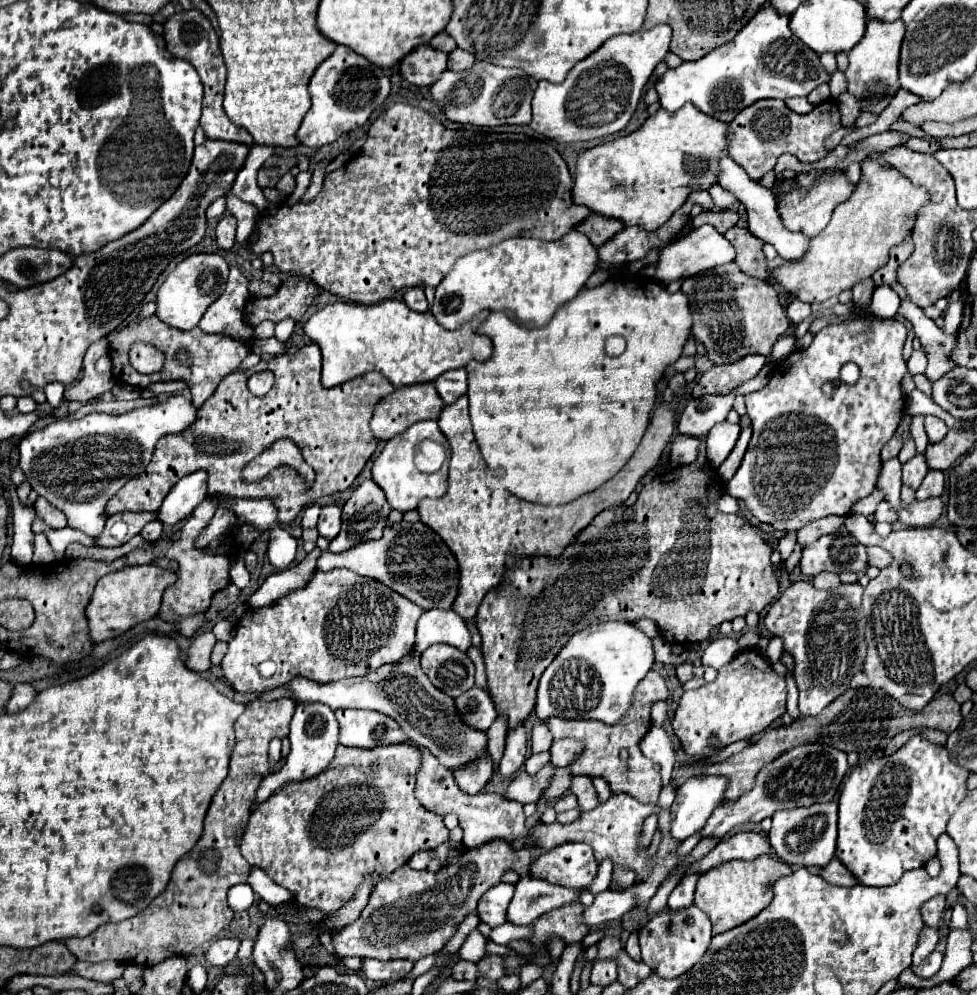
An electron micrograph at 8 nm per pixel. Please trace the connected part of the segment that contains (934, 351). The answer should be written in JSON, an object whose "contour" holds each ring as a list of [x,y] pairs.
{"contour":[[[903,303],[899,307],[899,313],[913,323],[913,331],[921,339],[921,345],[927,351],[929,365],[925,371],[925,377],[929,381],[935,381],[941,375],[945,375],[949,369],[953,369],[953,363],[949,361],[949,351],[953,349],[957,335],[945,335],[935,325],[935,321],[925,317],[923,309],[913,303]]]}

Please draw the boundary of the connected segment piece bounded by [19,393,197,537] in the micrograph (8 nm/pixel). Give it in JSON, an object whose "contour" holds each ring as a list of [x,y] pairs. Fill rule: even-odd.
{"contour":[[[179,393],[123,415],[91,413],[73,421],[61,419],[21,439],[19,465],[31,487],[67,515],[71,529],[97,537],[107,521],[105,503],[147,467],[159,437],[181,433],[195,421],[197,407]]]}

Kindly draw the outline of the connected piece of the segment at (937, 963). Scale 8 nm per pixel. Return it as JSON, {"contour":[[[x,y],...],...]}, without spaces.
{"contour":[[[933,951],[933,953],[929,955],[929,959],[927,959],[919,969],[917,969],[917,975],[919,975],[919,977],[929,979],[929,977],[937,975],[937,971],[941,969],[941,963],[943,963],[943,953]]]}

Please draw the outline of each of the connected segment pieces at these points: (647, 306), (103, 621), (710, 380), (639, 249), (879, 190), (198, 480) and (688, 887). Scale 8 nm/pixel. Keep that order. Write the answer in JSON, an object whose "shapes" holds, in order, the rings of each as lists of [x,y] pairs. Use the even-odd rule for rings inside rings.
{"shapes":[[[[626,275],[625,279],[609,278],[603,285],[595,287],[595,289],[583,289],[573,301],[569,301],[567,305],[557,309],[553,319],[541,329],[521,327],[521,325],[513,323],[501,311],[495,311],[477,329],[477,333],[487,335],[493,341],[493,355],[487,361],[469,361],[469,365],[467,365],[469,415],[471,415],[471,423],[473,423],[473,431],[475,431],[475,439],[477,439],[477,445],[481,449],[481,455],[483,455],[487,467],[493,473],[497,473],[501,485],[505,489],[509,489],[513,495],[517,495],[525,501],[531,501],[531,503],[561,505],[561,503],[569,503],[569,501],[593,491],[593,489],[597,489],[599,485],[603,485],[633,455],[633,451],[637,449],[637,445],[639,445],[639,441],[641,441],[641,437],[649,425],[649,417],[651,417],[651,411],[655,405],[655,397],[657,397],[655,383],[661,379],[665,367],[679,359],[679,355],[683,351],[683,343],[687,341],[687,337],[691,333],[691,313],[689,313],[689,301],[681,291],[669,293],[663,285],[657,285],[657,281],[653,281],[651,277]],[[611,335],[621,335],[627,343],[625,351],[619,357],[609,357],[605,353],[605,341]]],[[[155,563],[149,565],[135,565],[125,567],[121,571],[113,571],[101,577],[95,585],[95,593],[85,609],[89,621],[89,637],[93,643],[101,643],[105,639],[117,637],[119,633],[127,631],[129,627],[153,619],[159,613],[161,595],[165,587],[177,581],[177,575],[171,569],[163,569]]],[[[753,353],[751,357],[743,357],[735,363],[723,363],[723,365],[713,365],[707,373],[703,373],[693,385],[691,385],[691,395],[701,397],[705,393],[729,393],[737,385],[741,385],[747,379],[753,379],[763,365],[767,363],[765,357]]],[[[693,191],[693,193],[689,193],[689,197],[687,197],[687,199],[685,199],[685,203],[681,205],[681,209],[677,209],[677,211],[671,215],[671,219],[669,219],[663,227],[659,227],[655,233],[647,233],[647,231],[643,231],[643,229],[639,229],[639,227],[623,227],[623,229],[613,237],[613,239],[609,239],[607,243],[603,243],[603,245],[597,249],[599,261],[603,261],[603,263],[607,263],[607,265],[633,263],[633,261],[641,261],[641,259],[645,259],[649,251],[665,247],[665,245],[667,245],[667,243],[669,243],[669,241],[671,241],[671,239],[673,239],[673,237],[675,237],[675,235],[677,235],[677,233],[687,225],[689,217],[691,217],[691,209],[693,209],[693,205],[695,205],[695,203],[701,203],[705,211],[712,210],[714,208],[714,203],[708,191]]],[[[863,161],[861,167],[861,181],[851,199],[837,205],[825,231],[809,239],[809,253],[801,261],[783,261],[783,265],[769,271],[777,285],[805,303],[837,297],[841,291],[857,285],[857,281],[871,279],[887,263],[889,251],[911,233],[919,209],[929,203],[929,191],[913,185],[893,165]]],[[[197,471],[183,477],[165,497],[159,509],[159,521],[175,525],[187,517],[203,499],[207,499],[207,473]]],[[[687,875],[685,879],[679,881],[679,885],[673,889],[673,893],[669,895],[669,909],[677,911],[677,909],[685,909],[689,905],[693,905],[693,893],[695,893],[695,883],[697,883],[699,875]]]]}

